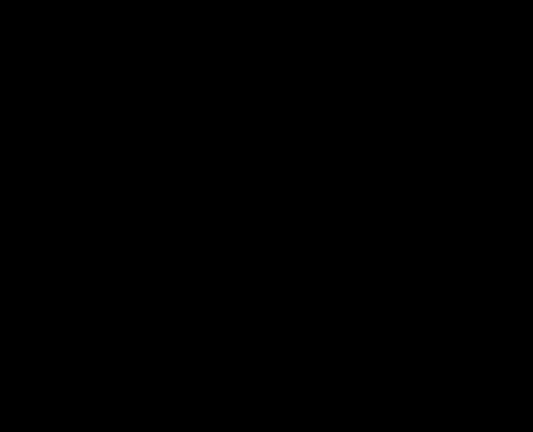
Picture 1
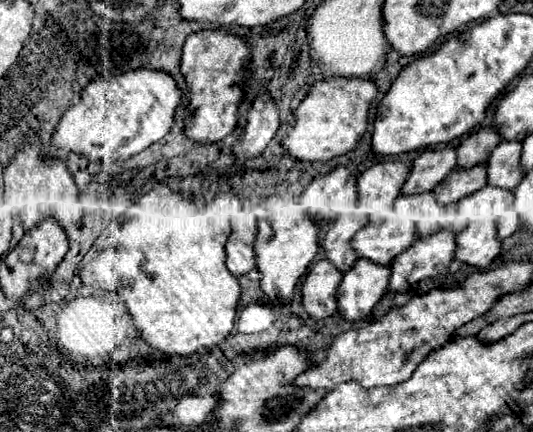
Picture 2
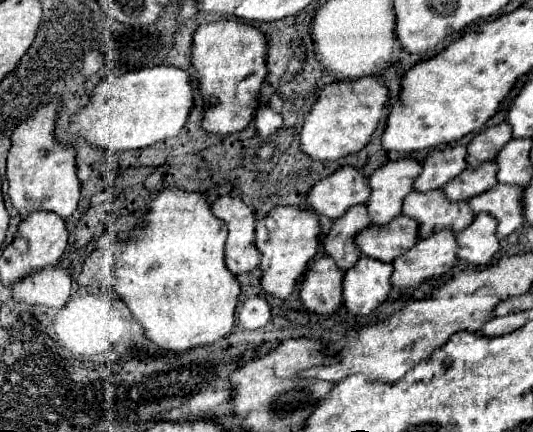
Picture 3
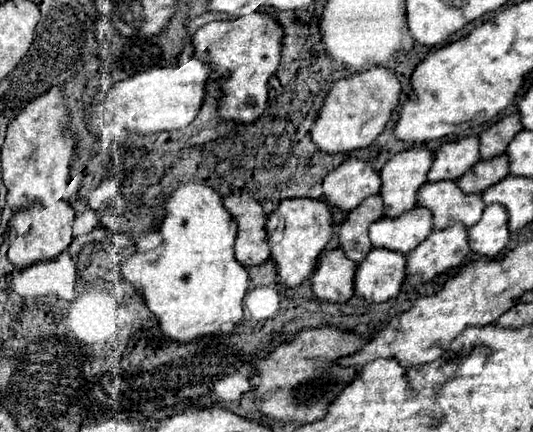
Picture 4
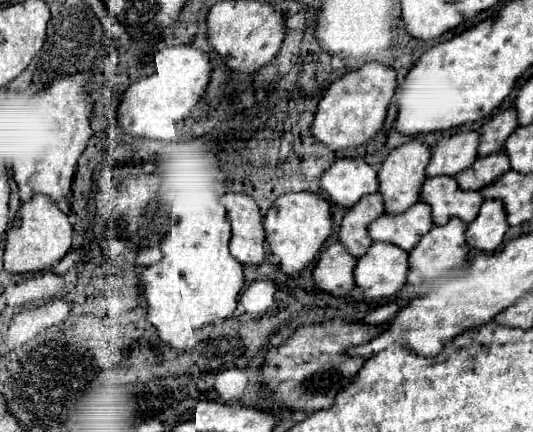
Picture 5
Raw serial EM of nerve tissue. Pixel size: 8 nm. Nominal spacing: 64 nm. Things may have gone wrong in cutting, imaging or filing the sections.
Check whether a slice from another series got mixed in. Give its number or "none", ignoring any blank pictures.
none

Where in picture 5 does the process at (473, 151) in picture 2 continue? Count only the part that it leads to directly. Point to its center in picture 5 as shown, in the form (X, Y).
(494, 134)

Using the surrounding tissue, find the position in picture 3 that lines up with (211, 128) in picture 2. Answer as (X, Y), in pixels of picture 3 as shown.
(216, 128)

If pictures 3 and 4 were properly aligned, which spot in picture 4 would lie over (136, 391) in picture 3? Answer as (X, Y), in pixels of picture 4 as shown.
(142, 385)

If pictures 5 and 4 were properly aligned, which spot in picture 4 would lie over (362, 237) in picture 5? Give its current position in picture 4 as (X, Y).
(369, 240)

